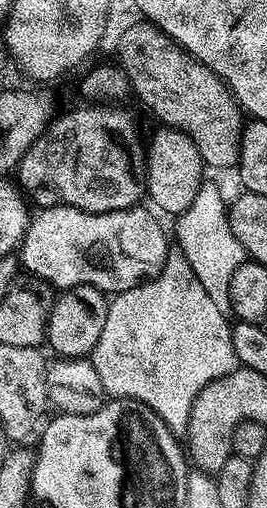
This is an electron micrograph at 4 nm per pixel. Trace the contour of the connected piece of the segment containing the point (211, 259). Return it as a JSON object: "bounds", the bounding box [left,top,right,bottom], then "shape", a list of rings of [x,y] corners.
{"bounds":[175,178,247,314],"shape":[[[204,178],[201,182],[199,194],[177,218],[175,235],[176,246],[184,253],[184,257],[191,263],[196,278],[202,284],[207,295],[214,301],[215,307],[225,314],[230,314],[230,285],[231,278],[239,266],[247,259],[242,244],[234,237],[231,231],[228,216],[228,204],[223,199],[223,193],[217,182]]]}

